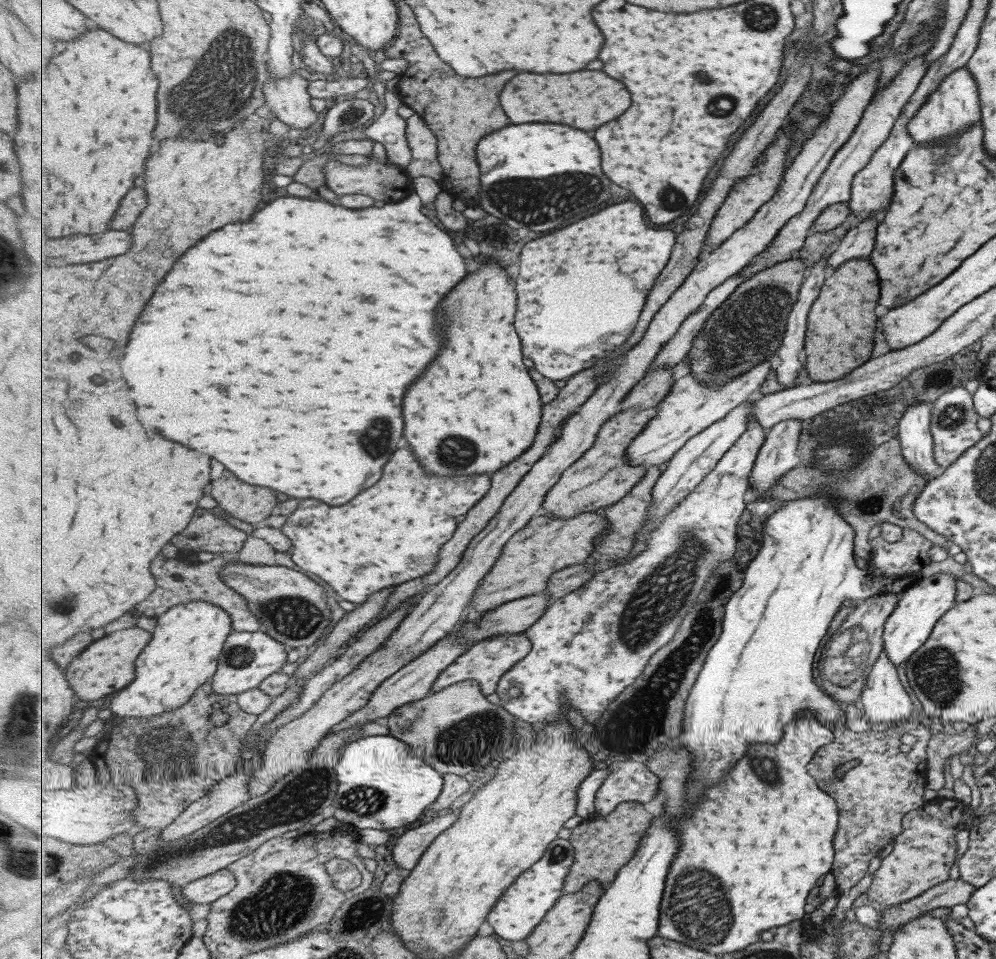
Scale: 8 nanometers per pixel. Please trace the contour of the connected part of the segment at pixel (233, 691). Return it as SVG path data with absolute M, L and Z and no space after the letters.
M234 631L227 638L226 646L219 657L218 671L212 678L211 685L216 693L222 695L238 695L257 688L269 676L279 672L283 666L287 666L287 654L289 647L282 641L265 631L241 632Z

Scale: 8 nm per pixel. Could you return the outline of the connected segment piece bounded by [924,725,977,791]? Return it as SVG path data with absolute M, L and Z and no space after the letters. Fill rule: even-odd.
M969 725L963 732L955 735L931 735L925 748L925 788L936 791L948 784L946 767L949 757L972 751L977 740L973 732Z

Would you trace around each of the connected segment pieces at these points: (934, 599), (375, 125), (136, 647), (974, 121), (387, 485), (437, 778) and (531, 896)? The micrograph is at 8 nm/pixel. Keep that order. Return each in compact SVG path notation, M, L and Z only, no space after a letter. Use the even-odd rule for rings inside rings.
M935 573L907 585L899 594L898 602L887 617L882 630L882 650L887 654L891 664L903 664L927 640L935 622L944 612L951 609L957 579L959 578L951 574Z
M381 89L381 92L385 104L384 111L369 127L363 128L363 134L365 138L381 143L385 150L386 163L405 169L413 158L407 141L408 119L397 114L401 104L399 94L386 89Z
M127 628L127 630L113 632L105 636L103 640L91 644L69 666L70 685L73 686L75 692L79 693L81 700L99 700L107 694L123 690L137 678L135 660L139 658L139 654L151 642L153 636L154 633L143 630L143 628Z
M961 66L961 68L953 70L951 74L947 74L939 82L939 86L929 94L927 102L915 112L915 116L906 125L907 133L911 136L914 144L947 142L953 136L961 135L980 123L977 95L979 95L977 94L977 84L966 66Z
M401 448L387 464L383 480L347 506L329 508L321 500L303 500L281 528L291 540L292 560L329 582L345 601L356 606L369 596L427 576L439 564L441 546L453 538L459 516L465 516L485 498L492 476L429 476L409 448ZM459 512L459 514L451 514Z
M391 734L362 737L345 745L336 771L339 784L333 817L358 830L389 830L419 820L439 799L445 784L438 769L413 754L411 745Z
M559 838L551 843L543 858L535 864L535 868L525 872L525 876L519 876L519 884L515 884L515 888L511 888L511 892L507 892L507 898L503 896L503 904L499 904L499 908L495 908L495 912L491 914L491 920L489 920L501 938L525 940L527 936L531 936L531 932L542 923L541 920L546 918L547 913L561 898L563 882L566 882L567 875L570 874L575 853L576 848L569 839L561 840Z

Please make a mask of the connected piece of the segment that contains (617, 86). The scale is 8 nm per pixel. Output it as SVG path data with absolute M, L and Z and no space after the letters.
M583 70L573 74L519 74L511 84L507 84L507 92L503 92L503 108L507 108L507 116L511 116L513 124L527 122L561 122L595 130L619 116L623 116L631 108L631 92L621 80L615 80L599 70Z

